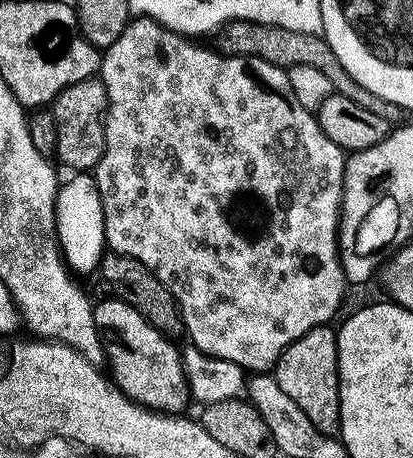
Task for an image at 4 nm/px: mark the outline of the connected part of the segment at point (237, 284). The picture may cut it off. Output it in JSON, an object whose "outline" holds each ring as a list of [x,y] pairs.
{"outline":[[[138,17],[131,22],[130,28],[124,33],[124,37],[120,37],[120,41],[116,41],[116,45],[112,45],[105,52],[100,78],[103,85],[106,86],[110,105],[106,109],[106,152],[96,168],[98,192],[102,195],[104,211],[112,211],[112,209],[142,209],[142,193],[146,193],[146,185],[180,185],[180,195],[196,195],[196,225],[182,225],[182,235],[122,235],[122,239],[114,241],[109,250],[113,254],[132,257],[136,261],[140,261],[140,265],[144,265],[149,269],[173,293],[174,299],[179,307],[182,308],[182,322],[185,334],[187,336],[190,334],[189,342],[197,347],[199,351],[202,351],[208,357],[216,357],[220,361],[232,361],[232,365],[240,365],[242,370],[247,373],[270,373],[277,368],[282,354],[296,341],[300,341],[300,337],[312,333],[312,329],[317,327],[333,324],[335,322],[333,319],[337,317],[338,310],[341,309],[342,302],[346,299],[348,284],[344,277],[342,259],[338,256],[338,226],[342,220],[342,198],[344,197],[344,177],[346,176],[348,155],[347,152],[340,149],[340,145],[336,145],[336,141],[328,141],[328,137],[324,137],[324,129],[320,129],[317,114],[304,109],[304,105],[300,105],[300,101],[296,101],[296,93],[292,93],[292,81],[287,68],[277,67],[263,59],[249,59],[247,55],[223,55],[221,50],[214,49],[214,51],[209,51],[208,48],[201,47],[198,43],[201,42],[191,41],[185,35],[178,35],[174,31],[169,31],[161,23],[155,23],[152,19]]]}

